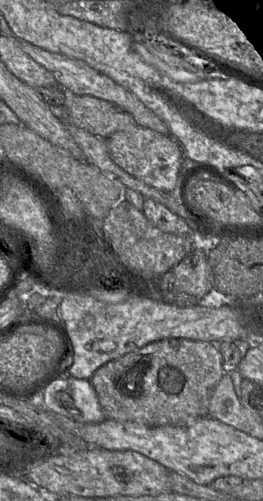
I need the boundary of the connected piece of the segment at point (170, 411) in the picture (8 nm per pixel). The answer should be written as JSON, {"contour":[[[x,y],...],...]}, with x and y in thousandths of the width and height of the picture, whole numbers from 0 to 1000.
{"contour":[[[635,675],[399,725],[338,760],[403,834],[605,852],[726,846],[791,830],[802,784],[852,747],[821,687]]]}

